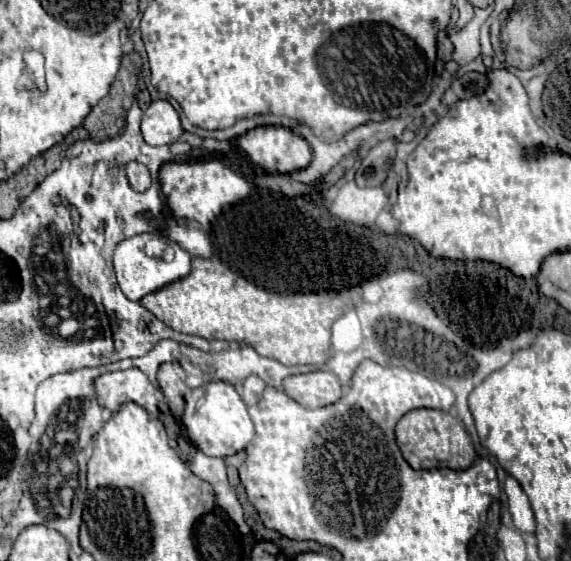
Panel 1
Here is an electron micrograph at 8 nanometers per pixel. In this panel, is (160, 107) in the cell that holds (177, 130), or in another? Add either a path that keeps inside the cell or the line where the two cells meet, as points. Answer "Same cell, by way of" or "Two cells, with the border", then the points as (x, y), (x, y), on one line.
Same cell, by way of (168, 116)

